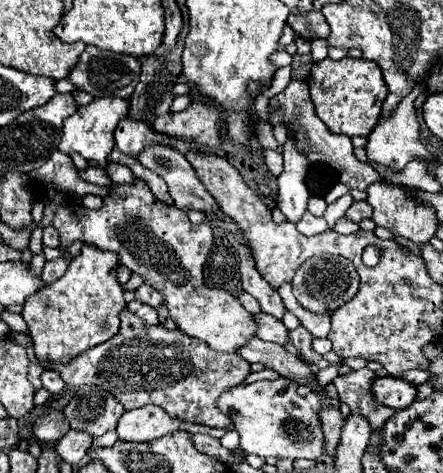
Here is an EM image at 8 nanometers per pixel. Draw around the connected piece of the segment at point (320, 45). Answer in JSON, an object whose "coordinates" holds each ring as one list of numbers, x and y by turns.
{"coordinates":[[316,39,312,41,312,61,322,61,328,55,328,43,326,39]]}

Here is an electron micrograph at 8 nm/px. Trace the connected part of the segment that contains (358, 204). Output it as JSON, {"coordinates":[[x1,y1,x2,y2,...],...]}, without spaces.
{"coordinates":[[354,201,346,211,346,219,354,223,360,223,362,219,370,219,370,217,372,217,372,207,367,201]]}

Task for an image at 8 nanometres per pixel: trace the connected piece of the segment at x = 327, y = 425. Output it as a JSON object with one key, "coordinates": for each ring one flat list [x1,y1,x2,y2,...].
{"coordinates":[[324,409,320,413,320,419,322,419,324,437,326,437,326,451,334,457,334,449,336,449,336,443,340,441,340,429,344,425,344,417,340,415,338,409]]}

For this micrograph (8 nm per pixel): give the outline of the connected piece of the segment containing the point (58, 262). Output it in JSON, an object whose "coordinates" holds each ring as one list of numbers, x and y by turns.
{"coordinates":[[64,257,46,261,46,265,44,265,44,269,42,269,44,285,52,285,54,281,58,281,58,279,66,273,66,267,68,267,68,259,64,259]]}

